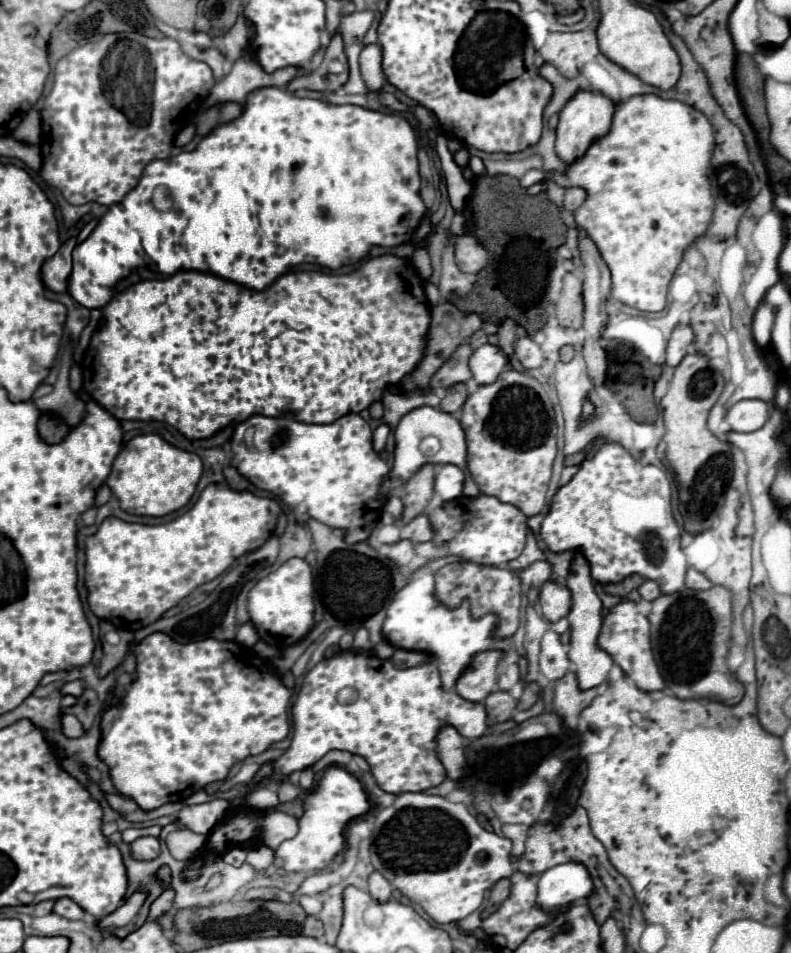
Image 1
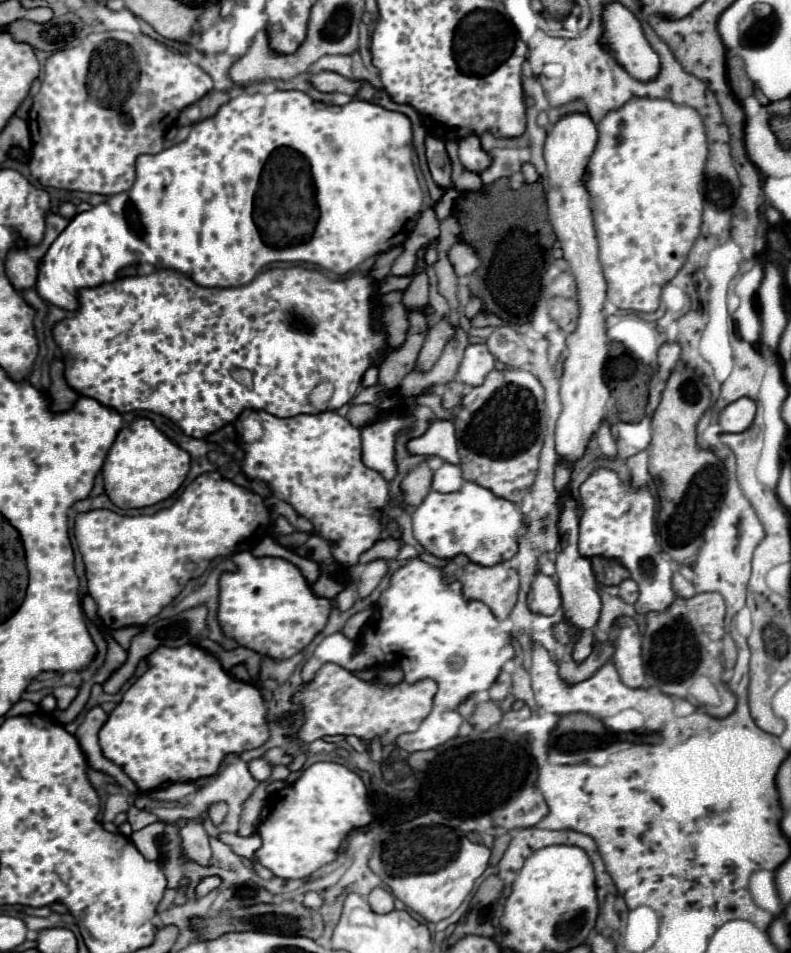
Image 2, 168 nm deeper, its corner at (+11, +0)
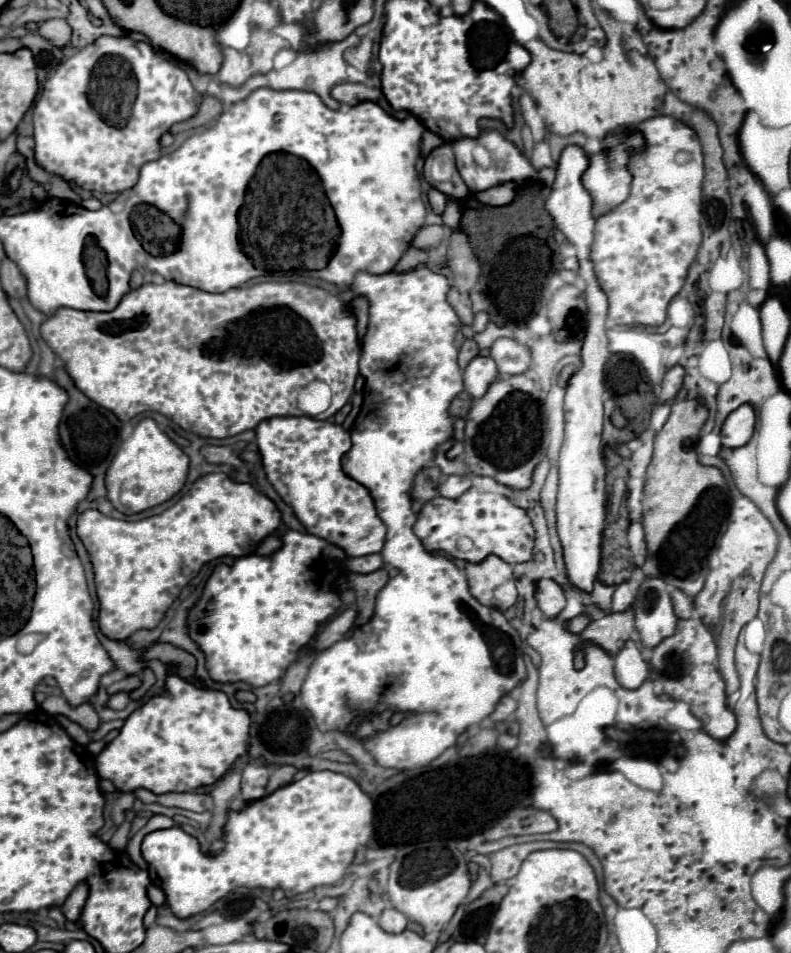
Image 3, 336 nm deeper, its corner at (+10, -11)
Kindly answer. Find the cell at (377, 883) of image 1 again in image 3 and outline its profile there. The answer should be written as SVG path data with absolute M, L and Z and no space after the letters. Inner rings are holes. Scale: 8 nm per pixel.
M387 908L381 918L379 918L379 926L385 930L385 932L391 932L391 934L399 934L407 928L407 918L397 912L395 908Z

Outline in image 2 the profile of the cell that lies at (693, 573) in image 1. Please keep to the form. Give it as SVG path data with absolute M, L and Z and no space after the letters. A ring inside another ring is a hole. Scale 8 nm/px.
M674 573L672 587L674 587L674 591L676 591L676 595L678 595L678 597L692 597L692 595L696 595L694 585L692 585L690 581L686 581L680 573Z

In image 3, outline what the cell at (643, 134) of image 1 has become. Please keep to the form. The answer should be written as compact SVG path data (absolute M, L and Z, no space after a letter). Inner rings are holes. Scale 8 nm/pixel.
M657 116L657 120L645 120L637 126L645 140L647 150L643 158L647 170L633 172L633 184L629 198L615 210L597 218L593 244L589 258L597 276L599 288L609 300L609 318L615 324L641 324L641 326L661 326L667 318L667 306L673 296L683 288L687 270L697 256L701 244L701 182L703 182L703 156L697 136L685 132L685 124L669 120L669 116ZM679 152L689 152L691 160L687 164L677 164L675 156Z

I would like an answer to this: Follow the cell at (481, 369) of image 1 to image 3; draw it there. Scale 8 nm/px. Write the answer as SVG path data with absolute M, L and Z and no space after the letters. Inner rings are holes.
M477 356L463 372L463 386L473 398L481 398L487 388L497 380L497 366L491 358Z

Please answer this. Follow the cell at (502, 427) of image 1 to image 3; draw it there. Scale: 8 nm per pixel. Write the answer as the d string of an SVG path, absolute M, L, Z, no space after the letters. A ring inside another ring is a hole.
M509 376L489 386L483 398L477 398L465 418L465 454L463 460L473 474L491 476L509 488L527 488L531 474L541 458L541 390L525 376Z

